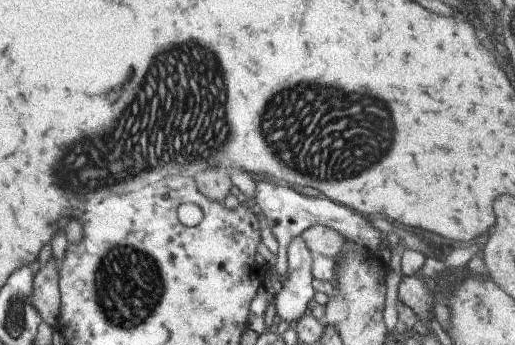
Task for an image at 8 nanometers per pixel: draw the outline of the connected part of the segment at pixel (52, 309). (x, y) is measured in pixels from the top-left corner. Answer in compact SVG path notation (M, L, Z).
M54 257L36 273L29 302L48 325L54 329L57 328L61 297L59 294L58 263Z

